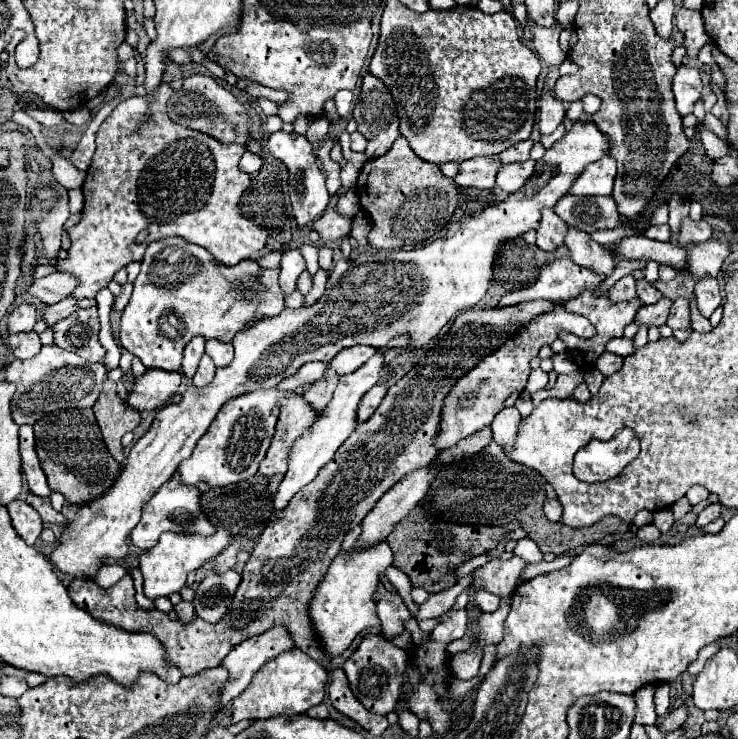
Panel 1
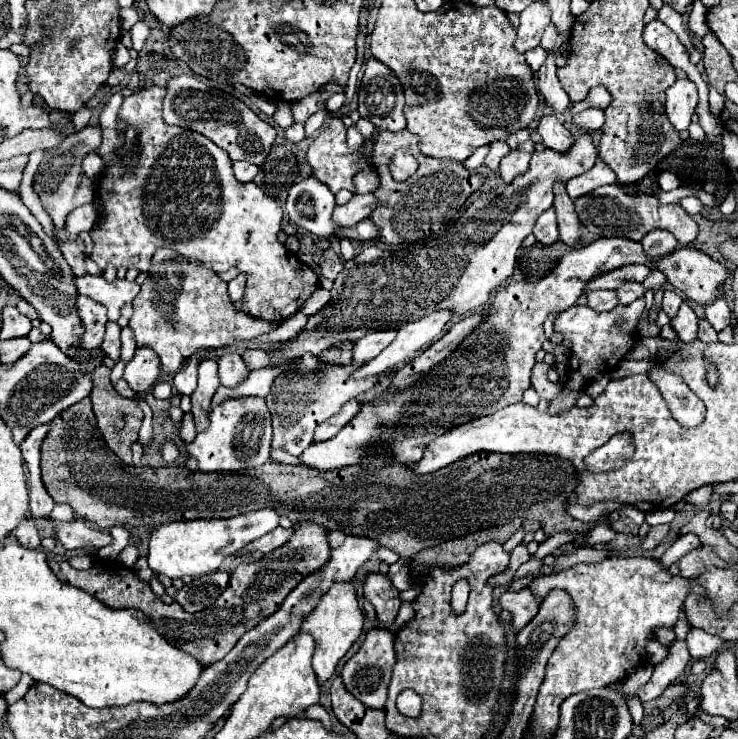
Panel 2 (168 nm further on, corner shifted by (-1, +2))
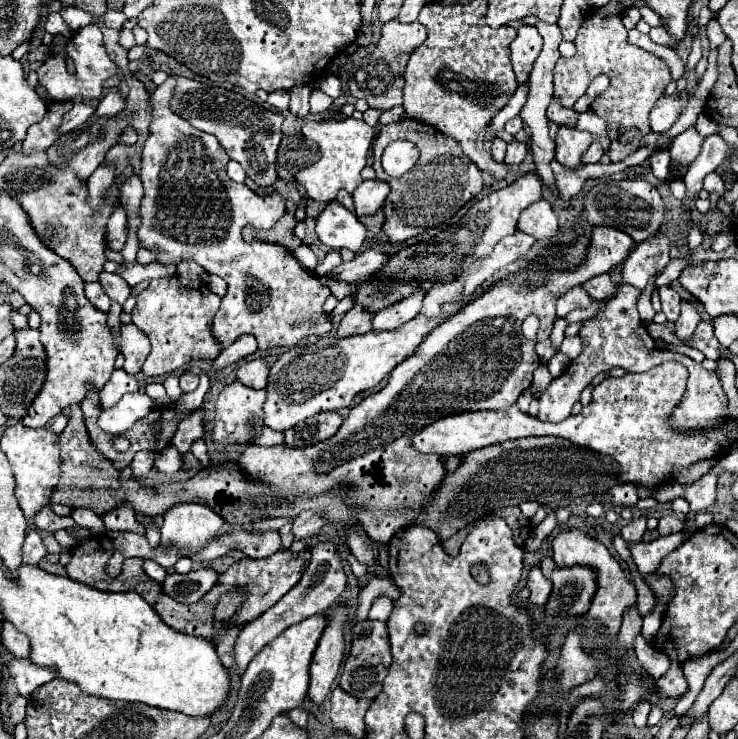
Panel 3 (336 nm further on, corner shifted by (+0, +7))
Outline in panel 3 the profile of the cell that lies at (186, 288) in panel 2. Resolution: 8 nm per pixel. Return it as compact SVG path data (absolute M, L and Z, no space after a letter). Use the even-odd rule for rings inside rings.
M178 275L152 279L150 285L138 295L138 301L132 309L132 323L146 333L152 343L152 351L144 361L142 373L146 377L160 377L170 375L196 359L216 359L222 349L218 341L212 339L208 325L212 323L218 307L220 297L208 289L202 291L202 285L192 287Z

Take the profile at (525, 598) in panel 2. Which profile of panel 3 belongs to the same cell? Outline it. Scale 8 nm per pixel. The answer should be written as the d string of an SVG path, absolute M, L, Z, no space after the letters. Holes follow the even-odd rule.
M540 567L530 569L526 587L530 589L530 601L534 605L544 605L548 601L548 597L550 597L550 591L552 591L552 583L542 575Z

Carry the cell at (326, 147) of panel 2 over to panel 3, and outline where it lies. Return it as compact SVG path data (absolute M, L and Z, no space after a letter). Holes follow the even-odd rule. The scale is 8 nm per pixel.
M348 117L344 121L322 121L322 123L308 123L308 137L312 137L312 141L320 143L322 149L322 157L318 159L318 163L302 169L296 173L296 181L306 189L306 193L320 203L328 203L334 201L340 189L346 189L350 195L354 193L354 189L362 183L362 175L360 171L366 167L366 157L368 157L368 149L376 137L376 127L366 125L364 121L356 121L354 117Z

